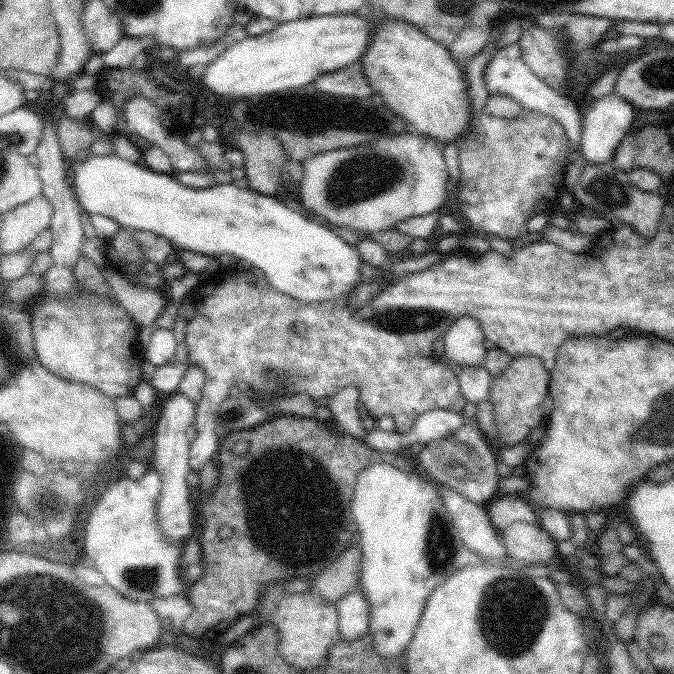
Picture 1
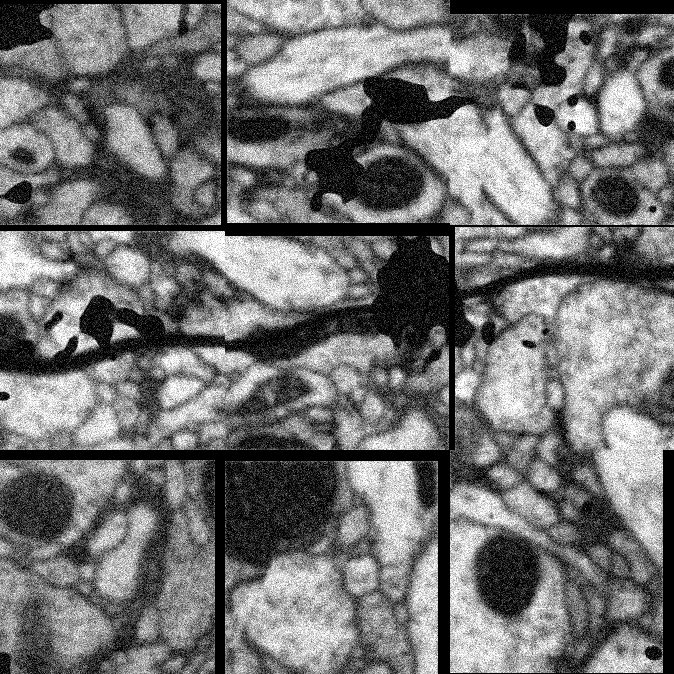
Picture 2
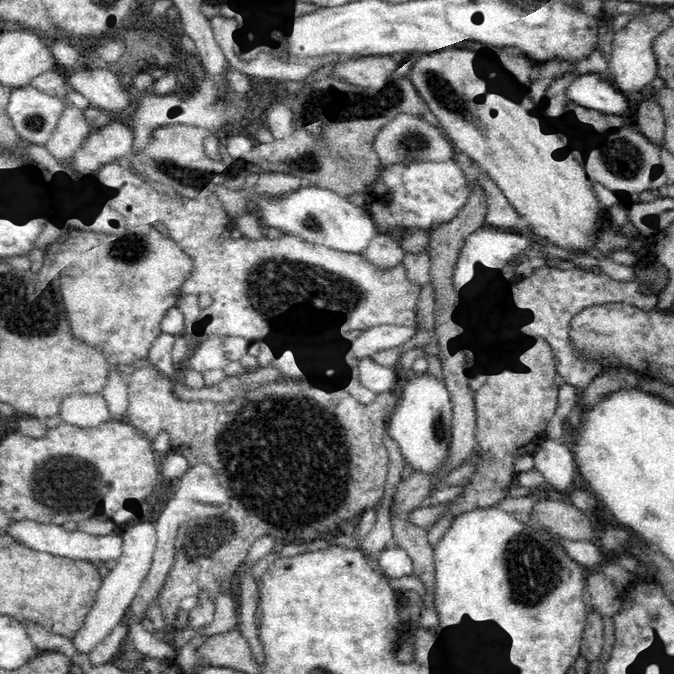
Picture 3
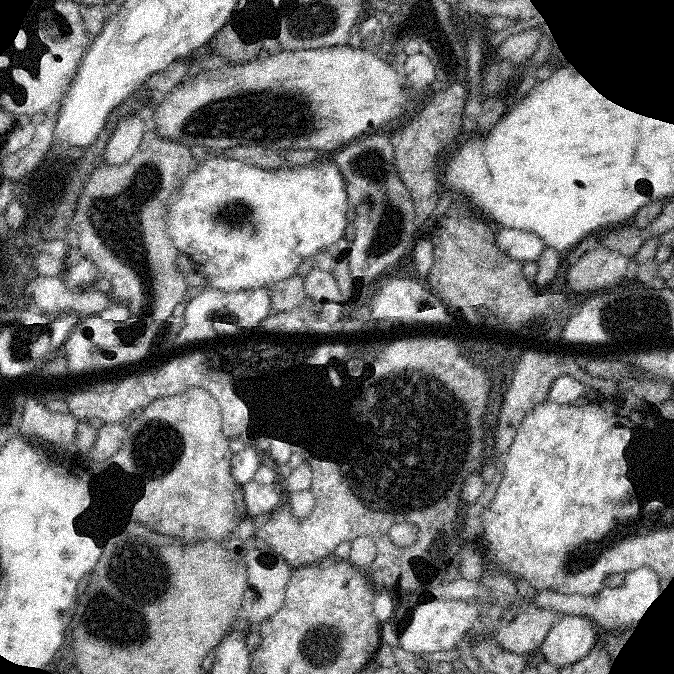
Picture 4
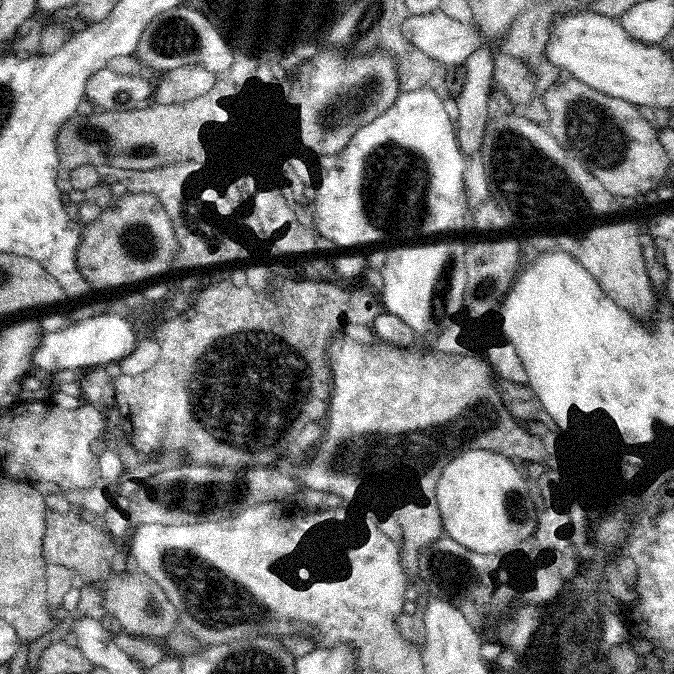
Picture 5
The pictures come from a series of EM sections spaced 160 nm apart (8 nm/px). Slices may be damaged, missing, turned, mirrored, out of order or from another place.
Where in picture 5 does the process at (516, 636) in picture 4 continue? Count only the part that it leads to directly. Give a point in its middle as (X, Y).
(142, 606)

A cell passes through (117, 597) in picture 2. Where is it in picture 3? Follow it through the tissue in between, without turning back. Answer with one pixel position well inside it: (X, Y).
(117, 592)

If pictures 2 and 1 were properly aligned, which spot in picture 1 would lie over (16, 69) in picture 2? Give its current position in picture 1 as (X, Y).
(24, 41)

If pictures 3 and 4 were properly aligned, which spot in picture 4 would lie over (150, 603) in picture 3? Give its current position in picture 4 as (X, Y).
(472, 648)

